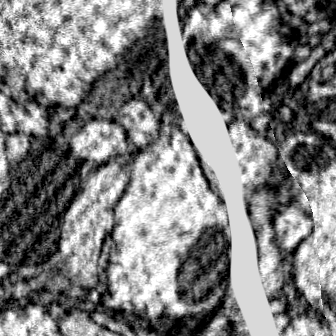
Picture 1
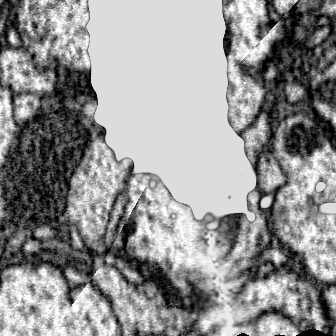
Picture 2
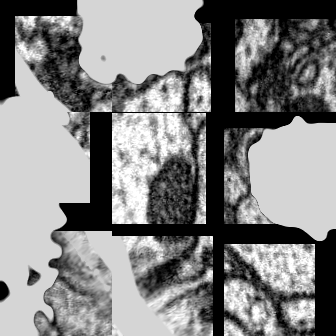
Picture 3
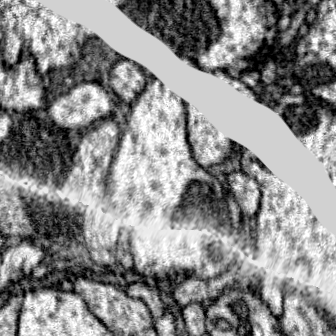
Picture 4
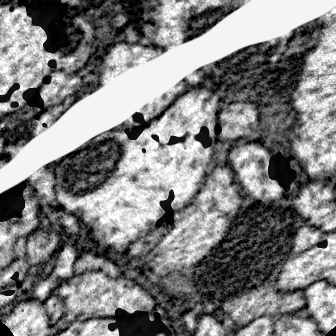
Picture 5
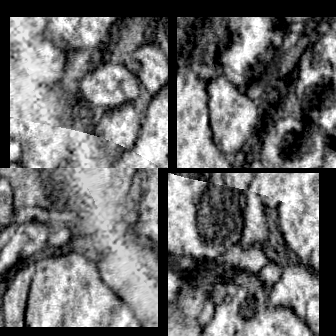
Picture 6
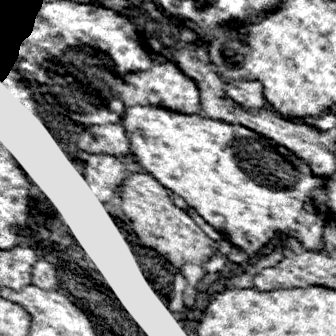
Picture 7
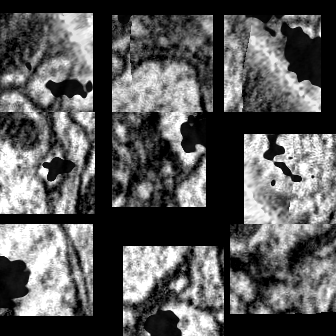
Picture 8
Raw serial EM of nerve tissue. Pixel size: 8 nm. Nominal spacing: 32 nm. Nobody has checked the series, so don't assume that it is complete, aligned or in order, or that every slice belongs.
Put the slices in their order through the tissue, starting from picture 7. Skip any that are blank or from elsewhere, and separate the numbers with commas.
7, 8, 2, 3, 1, 6, 5, 4

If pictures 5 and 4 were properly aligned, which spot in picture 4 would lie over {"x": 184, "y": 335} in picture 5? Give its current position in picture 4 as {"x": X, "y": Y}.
{"x": 37, "y": 282}

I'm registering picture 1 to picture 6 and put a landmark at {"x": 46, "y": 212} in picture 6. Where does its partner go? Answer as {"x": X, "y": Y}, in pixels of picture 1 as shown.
{"x": 5, "y": 267}

